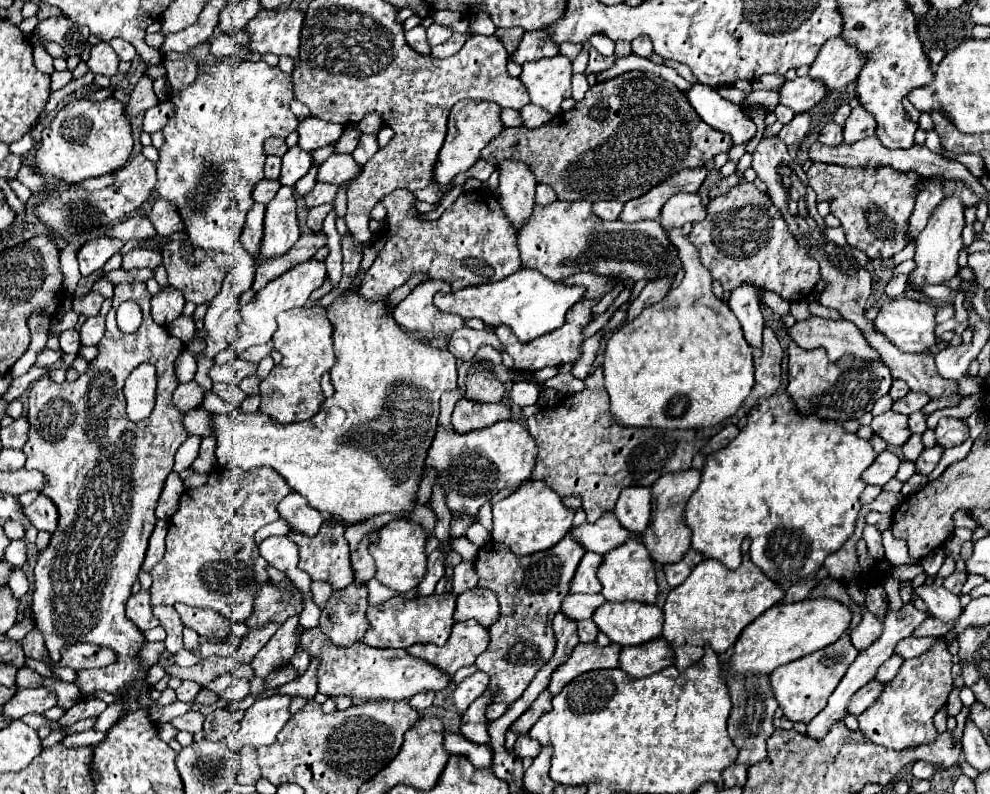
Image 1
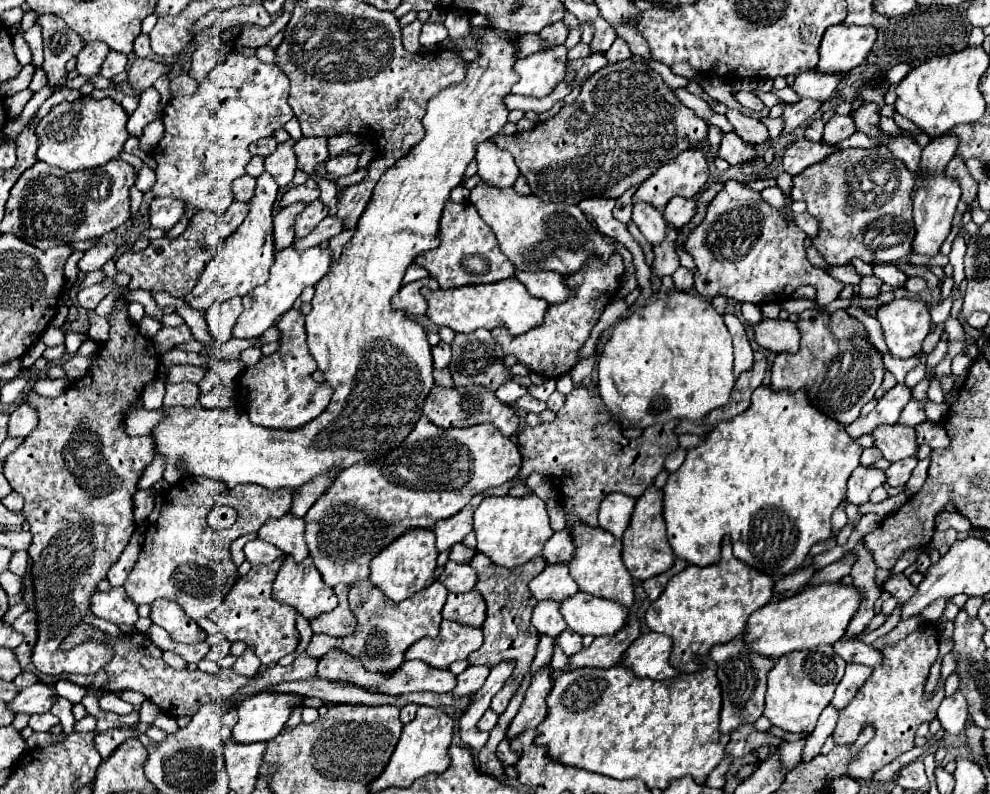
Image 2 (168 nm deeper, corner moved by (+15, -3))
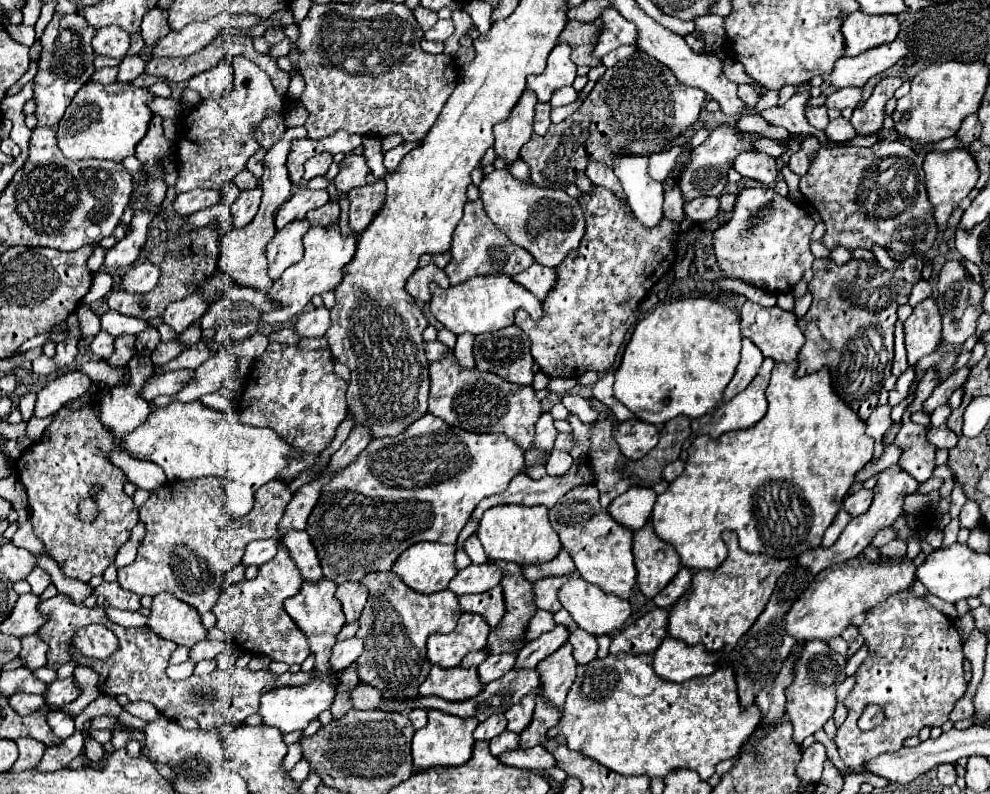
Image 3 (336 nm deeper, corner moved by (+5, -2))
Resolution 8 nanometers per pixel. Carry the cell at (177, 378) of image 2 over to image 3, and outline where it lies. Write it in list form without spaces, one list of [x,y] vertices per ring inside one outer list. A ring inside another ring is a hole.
[[[176,370],[176,372],[166,372],[160,376],[152,376],[140,390],[140,396],[146,402],[152,402],[156,396],[166,394],[166,396],[176,396],[182,386],[186,386],[186,382],[194,376],[194,370]]]

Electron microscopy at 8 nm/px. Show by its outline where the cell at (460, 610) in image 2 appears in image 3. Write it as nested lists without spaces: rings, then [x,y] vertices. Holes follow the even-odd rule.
[[[496,586],[496,588],[488,590],[488,592],[482,592],[482,594],[462,596],[460,598],[460,610],[480,614],[492,628],[496,628],[498,622],[502,620],[502,616],[506,614],[502,586]]]

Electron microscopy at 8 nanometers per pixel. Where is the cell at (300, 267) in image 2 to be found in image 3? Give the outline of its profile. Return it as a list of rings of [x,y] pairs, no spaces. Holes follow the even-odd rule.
[[[312,226],[306,236],[304,236],[304,260],[286,268],[282,278],[272,284],[270,288],[270,298],[274,302],[282,302],[282,310],[274,310],[274,314],[262,314],[264,324],[276,324],[276,322],[286,322],[294,314],[300,314],[304,306],[310,302],[314,294],[322,294],[328,290],[334,290],[338,282],[344,278],[344,266],[354,258],[356,254],[356,236],[342,236],[340,226],[334,228],[324,228],[324,226]]]

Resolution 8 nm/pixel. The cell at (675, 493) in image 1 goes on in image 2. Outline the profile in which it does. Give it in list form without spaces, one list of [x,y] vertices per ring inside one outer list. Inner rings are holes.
[[[650,485],[638,499],[636,499],[636,507],[632,511],[632,521],[622,537],[622,559],[628,567],[628,571],[632,573],[632,577],[636,579],[648,579],[652,575],[664,573],[666,569],[672,567],[674,563],[674,551],[672,547],[668,547],[668,541],[664,539],[666,535],[666,525],[664,525],[664,517],[662,517],[662,489]]]

